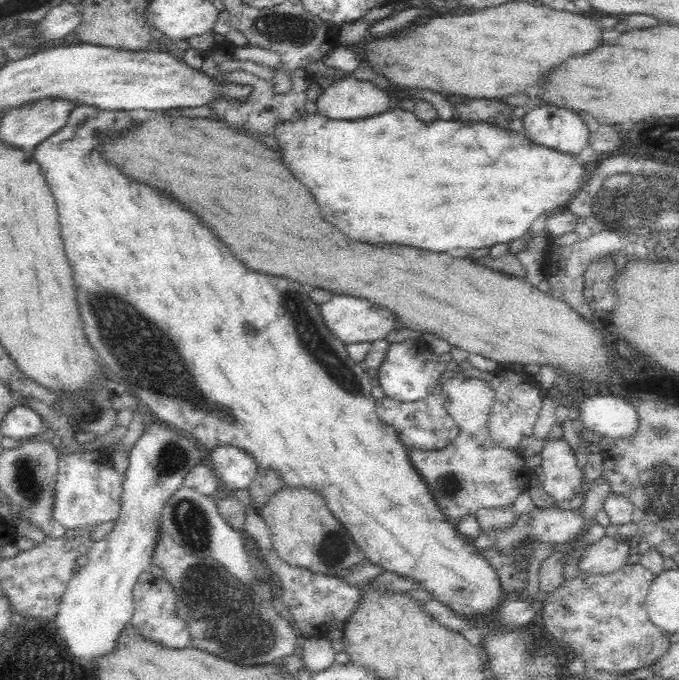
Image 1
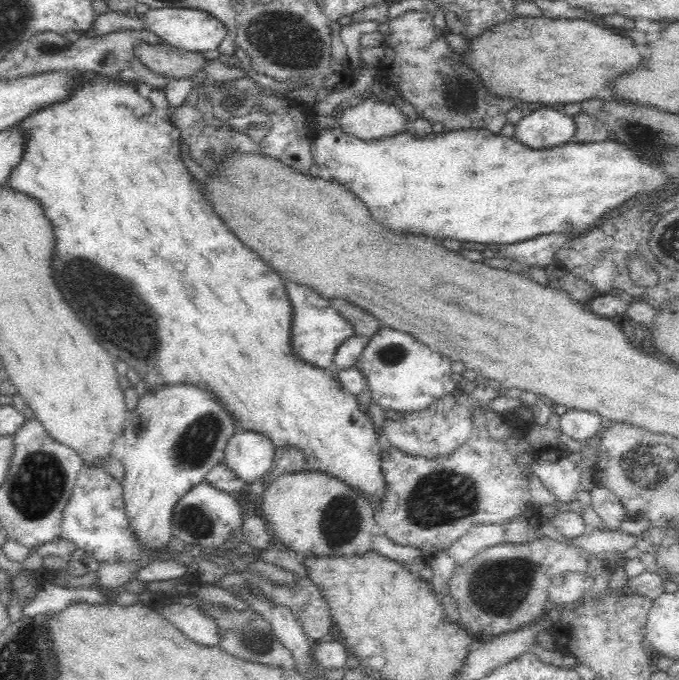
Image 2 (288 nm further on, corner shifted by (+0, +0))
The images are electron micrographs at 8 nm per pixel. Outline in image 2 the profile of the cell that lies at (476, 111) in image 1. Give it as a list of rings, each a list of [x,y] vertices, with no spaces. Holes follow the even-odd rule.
[[[404,12],[398,18],[392,18],[390,22],[390,38],[386,40],[386,46],[392,48],[392,52],[396,54],[394,60],[390,62],[390,68],[386,70],[386,78],[400,88],[402,98],[406,102],[410,102],[416,108],[416,114],[420,118],[428,118],[430,122],[442,122],[444,130],[456,130],[456,128],[486,128],[492,130],[496,134],[502,132],[502,128],[506,126],[506,112],[516,108],[518,100],[510,100],[510,98],[496,98],[492,94],[486,92],[486,88],[480,84],[480,78],[468,70],[464,64],[460,66],[456,62],[458,54],[448,46],[448,42],[444,40],[444,34],[436,24],[434,24],[434,16],[430,12]]]

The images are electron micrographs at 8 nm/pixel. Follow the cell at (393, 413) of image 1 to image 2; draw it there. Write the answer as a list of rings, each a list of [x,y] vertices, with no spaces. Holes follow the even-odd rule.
[[[482,380],[484,382],[484,402],[474,398],[472,386],[470,388],[456,388],[452,394],[444,396],[442,400],[436,400],[434,404],[430,404],[424,410],[418,412],[406,412],[402,414],[402,418],[398,420],[386,420],[382,424],[382,432],[384,432],[384,444],[392,446],[392,448],[400,448],[404,454],[410,456],[420,456],[420,458],[438,458],[438,456],[450,456],[452,452],[456,452],[456,448],[460,448],[472,434],[472,412],[484,404],[484,410],[488,410],[488,434],[496,440],[496,442],[506,442],[510,438],[514,440],[524,440],[528,436],[528,432],[532,430],[532,426],[536,424],[536,420],[532,418],[530,422],[520,420],[520,416],[504,416],[496,414],[494,410],[490,410],[490,402],[494,398],[498,398],[498,386]]]

